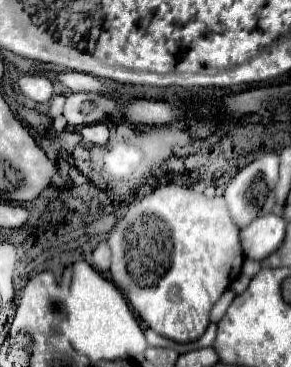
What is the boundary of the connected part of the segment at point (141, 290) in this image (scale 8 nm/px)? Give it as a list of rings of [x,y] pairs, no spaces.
[[[164,185],[132,205],[126,217],[110,231],[108,245],[112,249],[110,279],[126,295],[132,309],[150,329],[178,343],[188,343],[202,337],[210,323],[208,313],[212,305],[230,287],[244,263],[240,227],[232,223],[224,199],[208,199],[202,193],[178,185]]]

